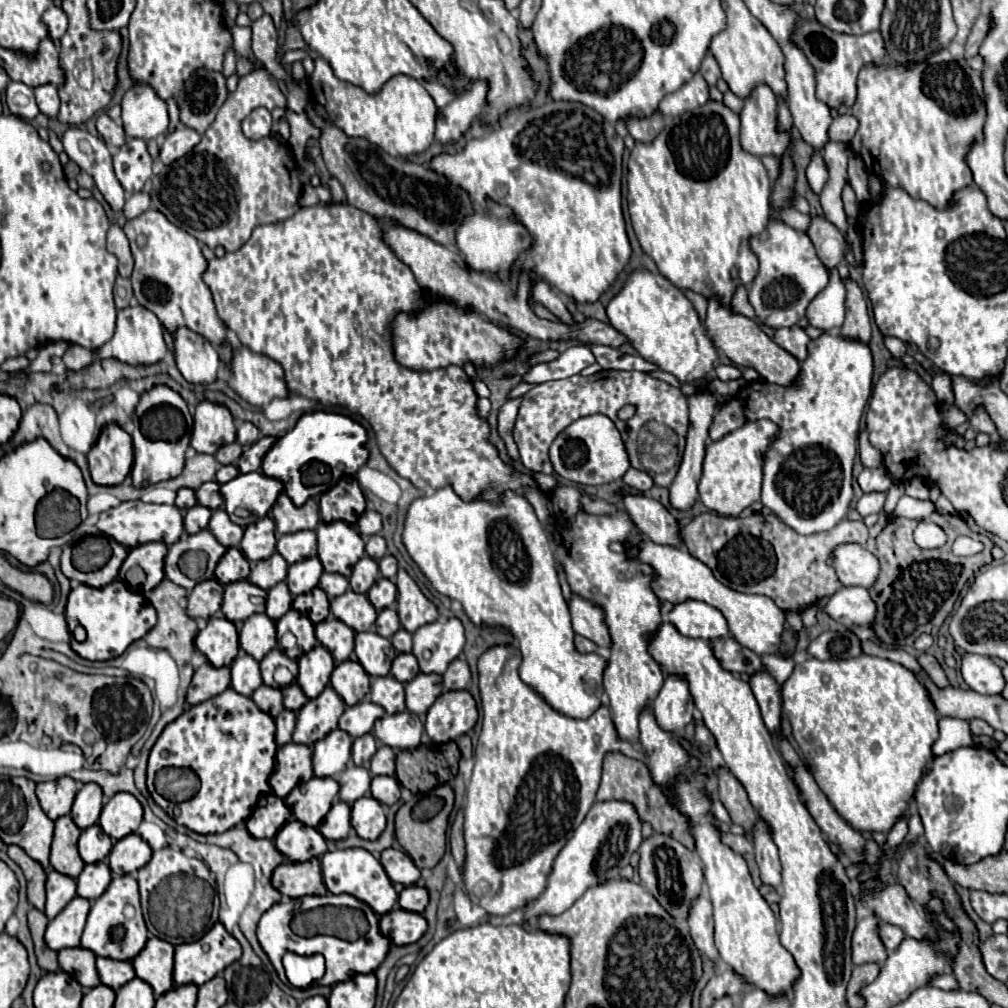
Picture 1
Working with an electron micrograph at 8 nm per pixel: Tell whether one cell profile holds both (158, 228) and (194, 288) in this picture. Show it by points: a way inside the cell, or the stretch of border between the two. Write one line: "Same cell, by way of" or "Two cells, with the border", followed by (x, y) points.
Same cell, by way of (175, 258)

